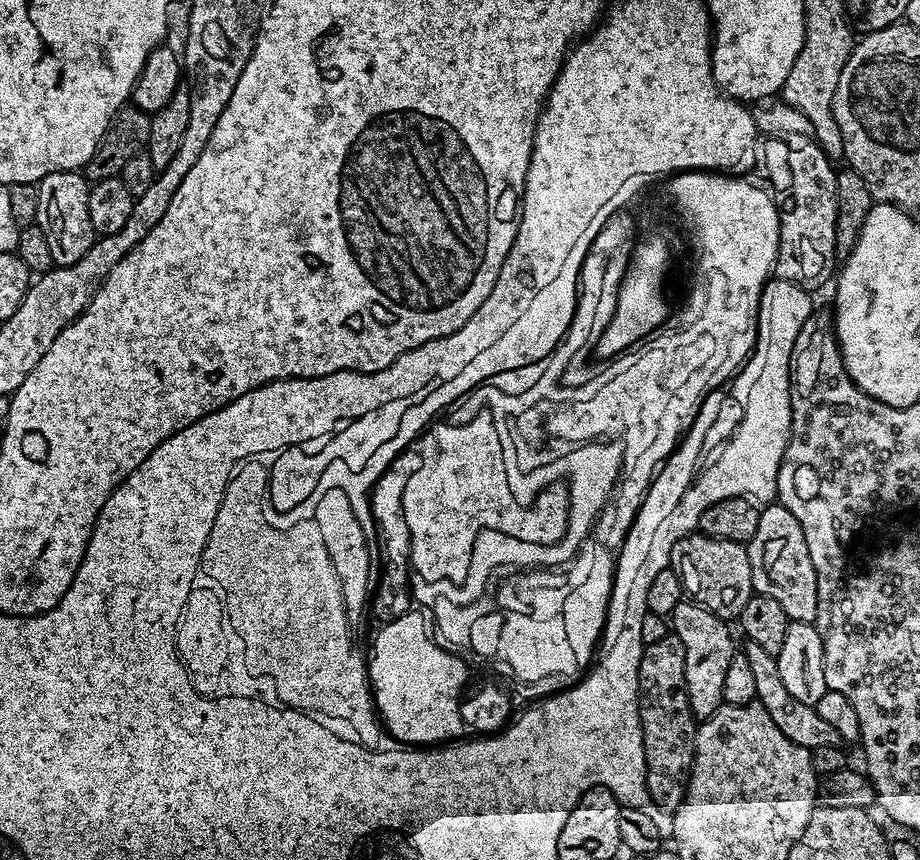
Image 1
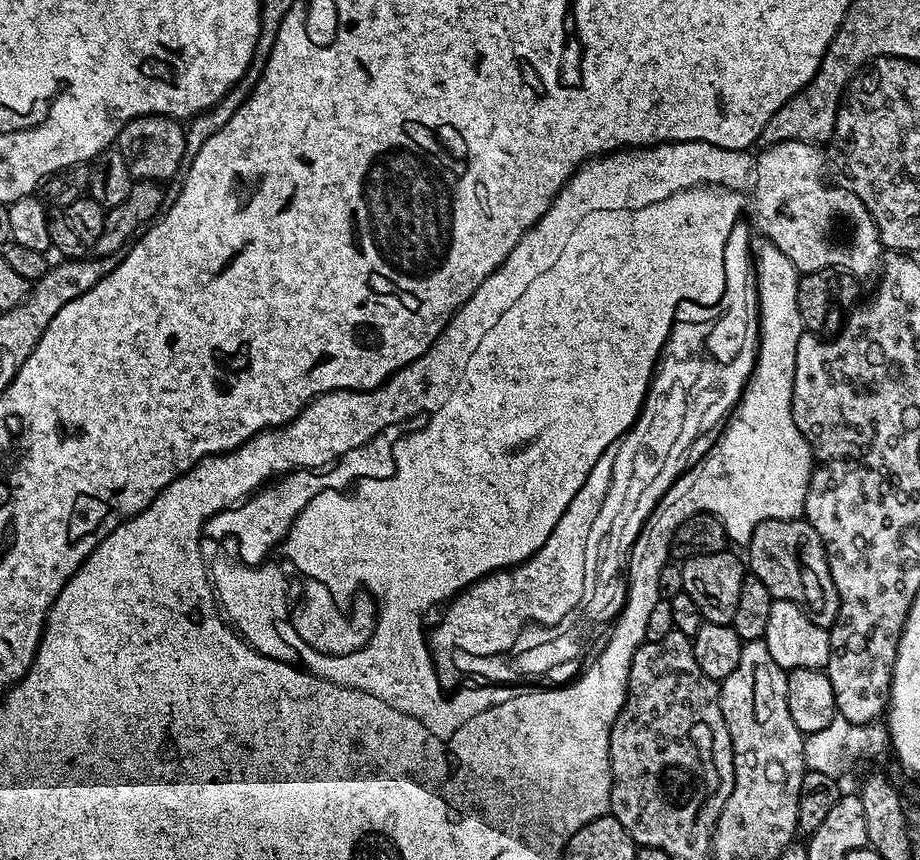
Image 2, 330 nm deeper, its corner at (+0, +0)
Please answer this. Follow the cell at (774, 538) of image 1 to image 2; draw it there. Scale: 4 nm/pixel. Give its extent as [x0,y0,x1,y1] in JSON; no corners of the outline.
[746,519,840,629]

